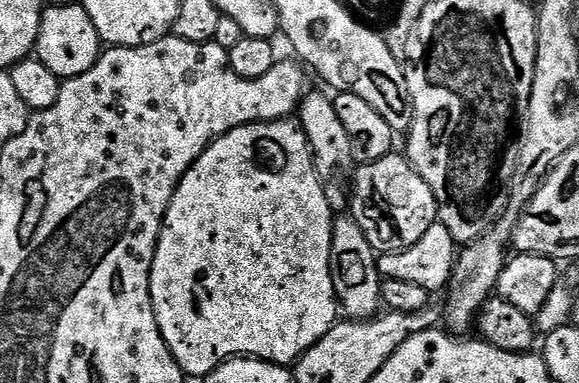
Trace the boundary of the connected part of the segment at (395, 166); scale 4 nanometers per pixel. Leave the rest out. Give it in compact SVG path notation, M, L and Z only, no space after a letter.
M390 153L373 163L357 166L356 188L350 191L351 202L357 207L354 217L366 233L366 241L377 253L401 251L414 245L414 241L418 241L418 237L438 219L430 185L418 177L403 154L396 154Z

